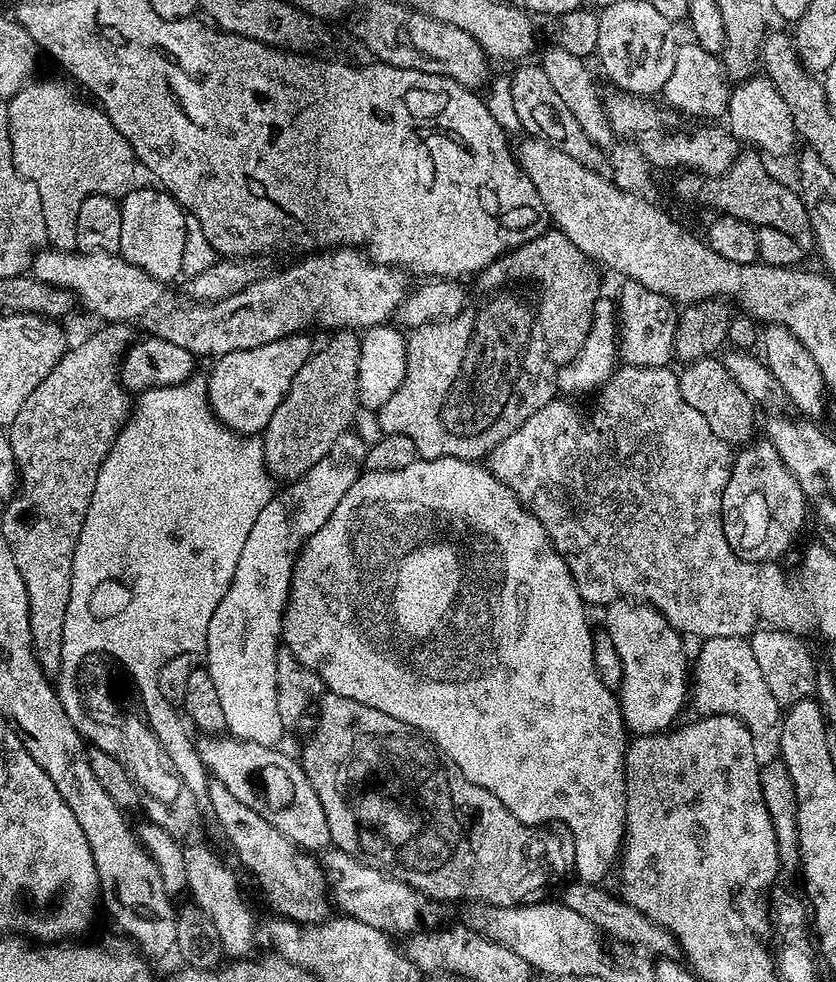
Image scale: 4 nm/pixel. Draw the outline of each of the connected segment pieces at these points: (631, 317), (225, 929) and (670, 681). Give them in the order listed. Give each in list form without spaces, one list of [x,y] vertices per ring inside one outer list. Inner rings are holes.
[[[621,283],[618,288],[618,356],[630,368],[663,368],[673,359],[673,344],[677,313],[665,296],[640,285],[627,288]]]
[[[200,844],[196,849],[189,851],[184,858],[186,878],[188,879],[187,891],[192,892],[194,904],[205,917],[212,916],[210,920],[211,927],[218,937],[219,947],[225,948],[232,958],[248,958],[253,955],[252,952],[252,916],[244,909],[244,902],[240,898],[240,890],[236,886],[235,876],[220,862],[219,858],[211,852],[210,849]]]
[[[624,608],[621,612],[610,613],[603,624],[622,660],[622,680],[618,689],[620,715],[624,718],[625,729],[636,736],[655,736],[671,729],[690,692],[690,672],[684,669],[685,641],[681,633],[660,612],[648,612],[639,616]]]

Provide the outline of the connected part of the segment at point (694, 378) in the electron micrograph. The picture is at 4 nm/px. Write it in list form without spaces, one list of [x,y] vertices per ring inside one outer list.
[[[716,358],[694,361],[679,373],[680,394],[686,406],[697,411],[706,426],[722,443],[729,446],[744,446],[753,439],[753,405],[738,390],[738,386],[724,371],[721,361]]]

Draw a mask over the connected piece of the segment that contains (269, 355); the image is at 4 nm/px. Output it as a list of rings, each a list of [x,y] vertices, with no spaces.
[[[297,334],[289,336],[286,340],[275,340],[261,348],[251,348],[248,352],[231,352],[219,357],[212,368],[212,377],[207,377],[208,404],[212,408],[212,413],[216,419],[228,428],[229,431],[239,434],[244,438],[252,438],[263,433],[264,427],[274,418],[274,410],[286,398],[286,394],[292,385],[292,379],[298,374],[302,367],[314,351],[312,340],[308,334]]]

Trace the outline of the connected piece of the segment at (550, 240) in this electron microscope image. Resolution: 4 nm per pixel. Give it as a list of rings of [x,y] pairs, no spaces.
[[[551,231],[545,236],[533,235],[531,240],[513,247],[509,256],[501,255],[491,261],[491,271],[496,271],[502,283],[517,280],[520,284],[536,284],[525,300],[500,292],[486,297],[480,305],[469,303],[454,318],[413,328],[407,333],[404,384],[386,406],[378,409],[379,431],[383,435],[410,438],[421,460],[458,458],[480,462],[483,456],[484,459],[491,457],[492,451],[531,416],[538,414],[542,406],[557,399],[560,371],[582,350],[590,334],[594,306],[602,292],[597,265],[584,256],[566,234]]]

